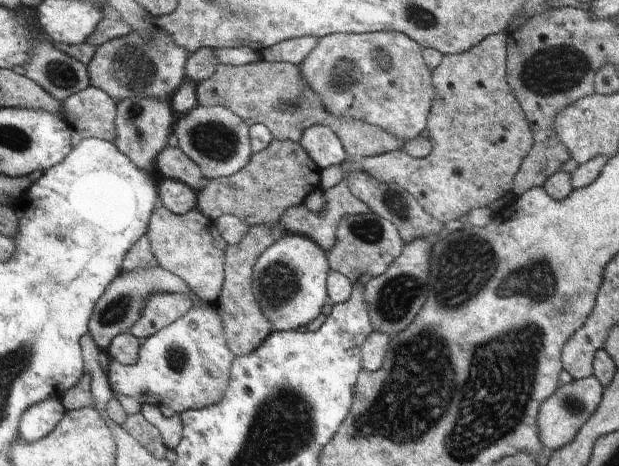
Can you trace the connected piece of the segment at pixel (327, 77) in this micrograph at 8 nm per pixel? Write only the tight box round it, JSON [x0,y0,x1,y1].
[298,32,436,145]

